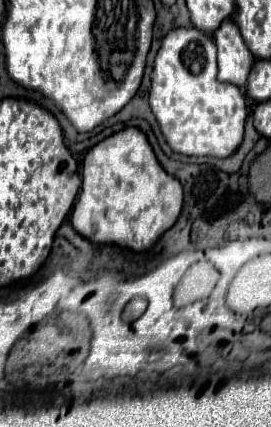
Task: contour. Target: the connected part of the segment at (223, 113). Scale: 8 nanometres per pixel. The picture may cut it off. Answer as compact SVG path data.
M196 27L172 29L156 53L148 103L168 145L182 155L232 155L244 137L246 99L240 87L218 81L214 39Z

